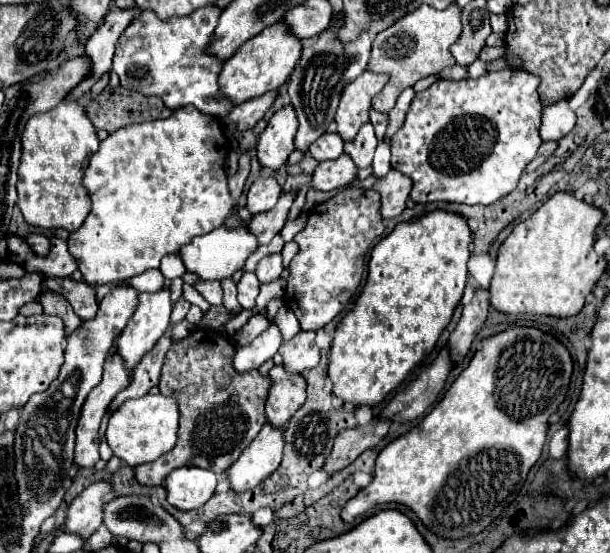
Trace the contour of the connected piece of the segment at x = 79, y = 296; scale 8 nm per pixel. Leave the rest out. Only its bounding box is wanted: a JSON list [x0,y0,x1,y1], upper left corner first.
[42,277,98,321]

